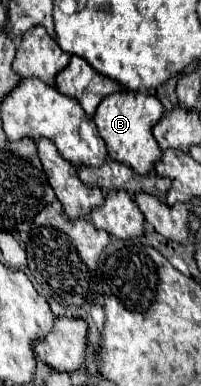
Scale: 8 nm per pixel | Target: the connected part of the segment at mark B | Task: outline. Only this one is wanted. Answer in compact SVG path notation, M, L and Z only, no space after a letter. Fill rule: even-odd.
M122 91L104 97L92 121L96 123L98 133L106 143L108 155L114 161L130 165L136 173L146 175L148 171L154 169L154 163L162 157L162 149L152 135L152 127L160 121L162 115L164 115L164 107L156 97L138 91Z

